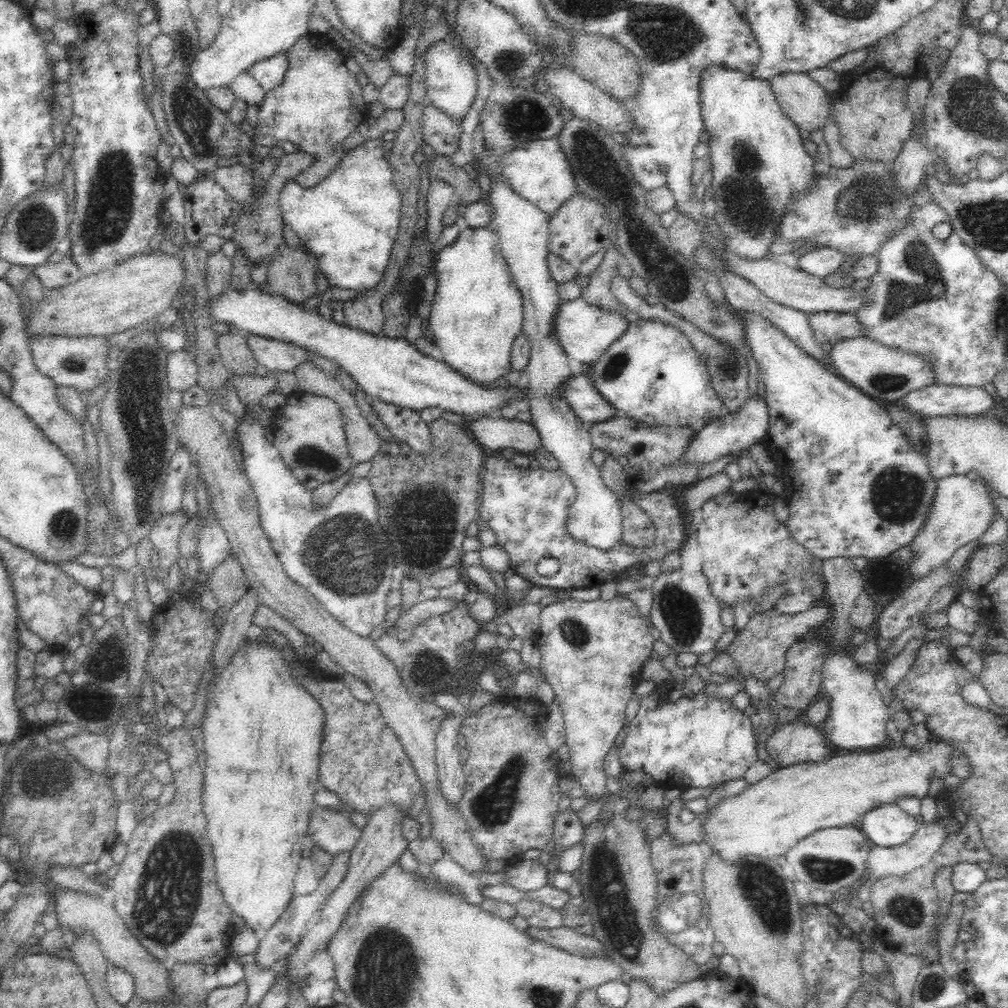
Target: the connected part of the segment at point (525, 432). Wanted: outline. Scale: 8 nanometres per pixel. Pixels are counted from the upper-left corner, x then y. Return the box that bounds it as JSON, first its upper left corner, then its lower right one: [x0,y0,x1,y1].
[466,415,542,455]

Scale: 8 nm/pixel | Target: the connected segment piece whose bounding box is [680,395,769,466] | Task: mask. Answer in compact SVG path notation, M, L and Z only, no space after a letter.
M750 395L748 400L734 414L725 413L697 432L696 436L688 442L688 448L684 450L684 456L680 458L680 461L684 461L686 465L696 463L696 465L702 466L721 456L744 449L764 437L767 434L768 425L767 401L762 396Z

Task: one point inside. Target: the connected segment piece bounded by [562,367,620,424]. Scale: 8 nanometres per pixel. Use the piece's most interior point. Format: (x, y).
(589, 405)

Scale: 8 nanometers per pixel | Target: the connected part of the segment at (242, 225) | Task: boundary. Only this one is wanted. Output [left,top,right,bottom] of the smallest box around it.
[214,150,314,264]

